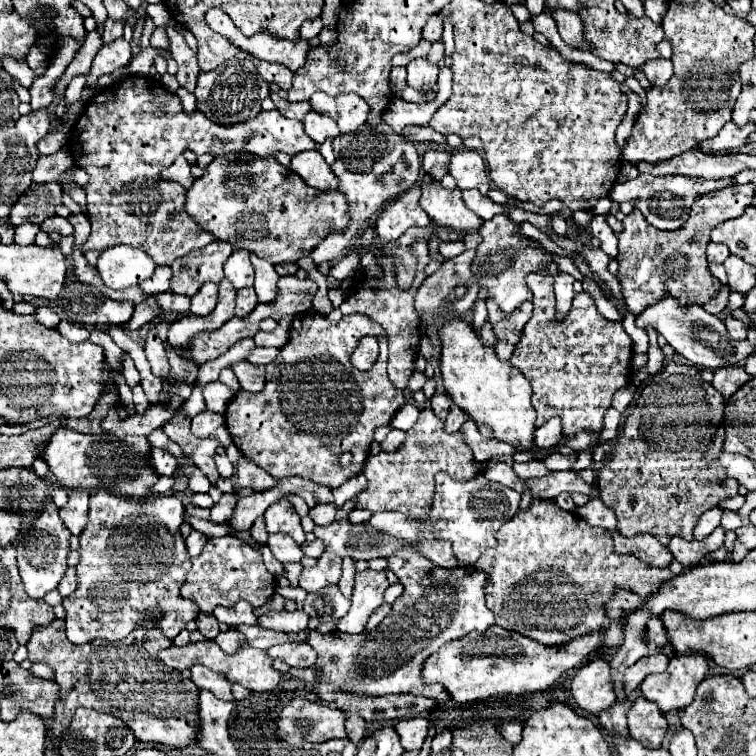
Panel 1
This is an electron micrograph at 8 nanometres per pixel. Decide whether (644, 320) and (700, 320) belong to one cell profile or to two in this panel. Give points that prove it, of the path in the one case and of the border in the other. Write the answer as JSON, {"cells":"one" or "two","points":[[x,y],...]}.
{"cells":"one","points":[[672,312]]}

